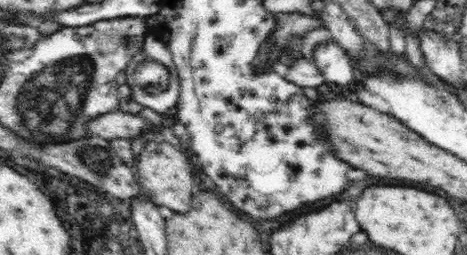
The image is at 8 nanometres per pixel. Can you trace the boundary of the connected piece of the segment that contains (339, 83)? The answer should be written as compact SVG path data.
M332 40L318 45L314 50L313 59L324 78L336 83L334 87L350 86L354 81L353 60Z

